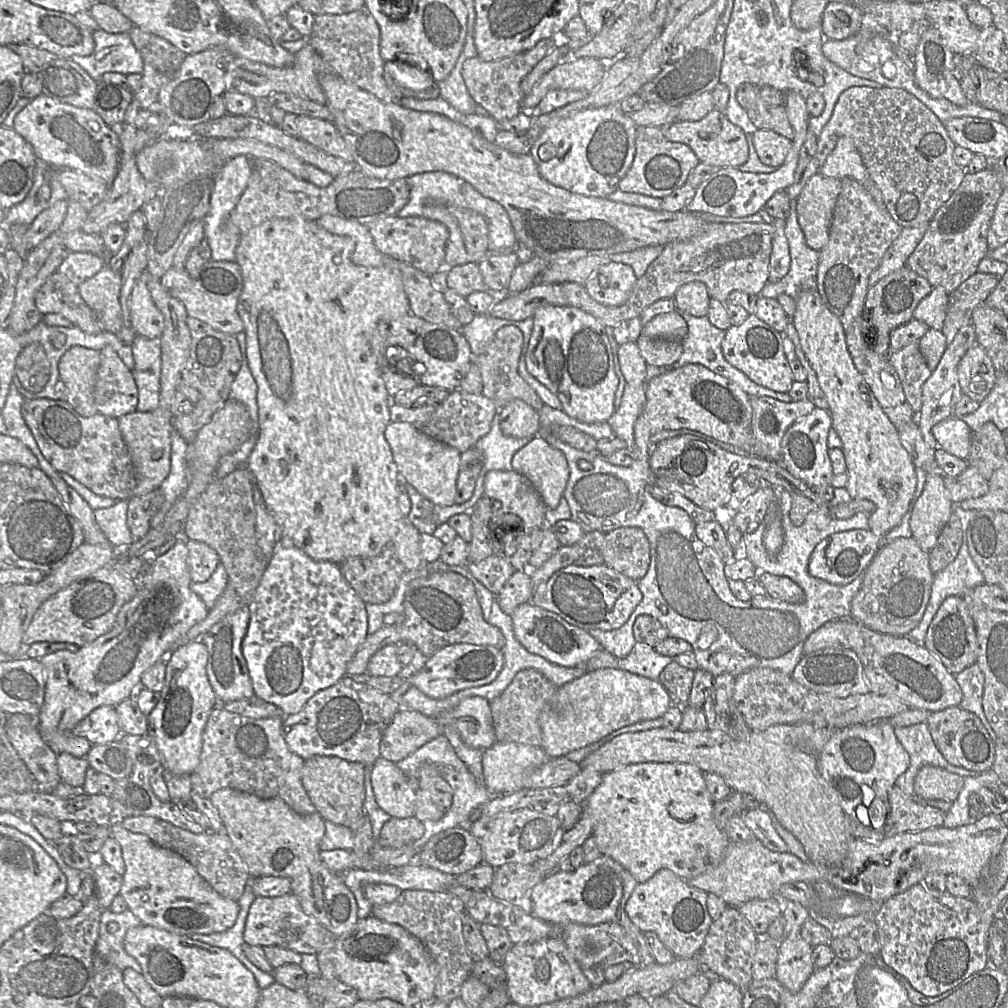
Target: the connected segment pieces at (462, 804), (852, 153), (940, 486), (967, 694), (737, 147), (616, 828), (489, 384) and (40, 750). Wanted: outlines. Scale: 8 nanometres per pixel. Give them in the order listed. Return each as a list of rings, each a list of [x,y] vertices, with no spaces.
[[[443,734],[425,743],[415,752],[395,764],[407,777],[415,777],[418,780],[421,765],[424,763],[433,763],[435,765],[439,775],[451,786],[453,791],[453,800],[451,806],[444,812],[443,816],[439,820],[423,821],[423,836],[411,844],[416,852],[418,852],[418,855],[424,845],[434,835],[442,831],[455,827],[462,827],[469,831],[469,826],[472,822],[472,813],[493,797],[484,784],[477,782],[475,777],[468,770],[467,766],[457,756],[449,740]]]
[[[841,137],[821,166],[820,174],[826,177],[853,178],[861,183],[879,207],[885,207],[881,191],[873,182],[862,161],[861,155],[849,137]]]
[[[927,474],[924,489],[915,503],[910,519],[912,537],[928,553],[936,545],[940,532],[953,513],[954,502],[943,477]]]
[[[975,663],[955,675],[962,691],[959,707],[974,713],[983,723],[991,738],[996,740],[996,733],[988,722],[982,706],[984,692],[984,674]]]
[[[716,108],[698,121],[675,121],[663,128],[663,133],[667,140],[690,147],[700,163],[717,168],[739,168],[749,157],[745,132]]]
[[[643,762],[631,764],[604,774],[600,784],[585,801],[583,811],[588,814],[593,822],[593,831],[591,835],[593,835],[600,853],[622,865],[634,876],[638,883],[645,883],[661,869],[669,869],[680,878],[690,880],[715,868],[723,860],[730,841],[725,832],[718,829],[714,822],[713,804],[714,801],[705,783],[704,772],[697,766],[687,763]]]
[[[504,326],[496,332],[486,351],[479,356],[473,357],[482,376],[483,390],[481,394],[491,399],[498,408],[502,408],[512,400],[520,399],[538,412],[544,405],[543,401],[518,373],[522,346],[522,331],[515,326]]]
[[[20,713],[11,714],[7,718],[6,733],[18,755],[39,784],[39,791],[52,794],[62,782],[56,762],[57,754],[42,740],[34,721],[36,718],[37,716]]]

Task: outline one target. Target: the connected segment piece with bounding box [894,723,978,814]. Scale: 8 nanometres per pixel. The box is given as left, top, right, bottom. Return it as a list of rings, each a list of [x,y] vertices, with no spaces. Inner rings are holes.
[[[926,723],[906,727],[894,727],[894,733],[910,756],[910,765],[896,779],[895,786],[902,789],[905,794],[910,796],[918,804],[936,807],[946,814],[950,810],[952,802],[927,799],[915,792],[914,780],[918,771],[926,765],[932,765],[961,777],[974,777],[978,774],[974,774],[975,771],[950,764],[935,745]]]

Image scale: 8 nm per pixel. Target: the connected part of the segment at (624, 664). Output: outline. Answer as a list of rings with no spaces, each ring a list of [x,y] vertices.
[[[636,642],[631,652],[619,659],[617,668],[657,680],[663,669],[673,661],[673,657],[657,653],[654,647]]]

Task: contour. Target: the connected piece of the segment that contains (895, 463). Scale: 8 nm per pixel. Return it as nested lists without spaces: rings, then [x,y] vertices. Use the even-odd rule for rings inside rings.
[[[803,290],[801,291],[797,297],[795,298],[796,302],[796,311],[794,316],[791,319],[791,322],[793,323],[797,334],[798,338],[800,341],[801,348],[807,357],[812,369],[814,370],[819,385],[827,399],[827,402],[829,404],[829,412],[832,415],[832,427],[835,429],[837,434],[839,435],[841,441],[842,441],[842,451],[845,457],[845,462],[846,462],[846,473],[848,475],[848,482],[846,484],[846,490],[848,491],[850,497],[852,500],[861,500],[861,499],[867,499],[872,501],[876,509],[875,511],[869,515],[868,521],[869,521],[869,529],[877,536],[884,537],[889,531],[891,531],[893,528],[895,528],[899,523],[901,522],[902,518],[906,514],[910,501],[913,498],[913,495],[916,490],[917,486],[917,476],[916,476],[916,471],[915,471],[915,466],[906,451],[906,449],[902,446],[899,435],[898,435],[898,430],[896,427],[892,424],[892,422],[889,420],[889,418],[886,416],[884,411],[882,410],[880,404],[876,400],[875,396],[873,395],[872,391],[870,390],[869,386],[865,382],[864,378],[862,375],[858,372],[856,369],[852,358],[850,356],[850,353],[847,349],[846,345],[846,333],[843,328],[842,323],[838,319],[837,316],[835,316],[823,303],[819,293],[817,290]]]

